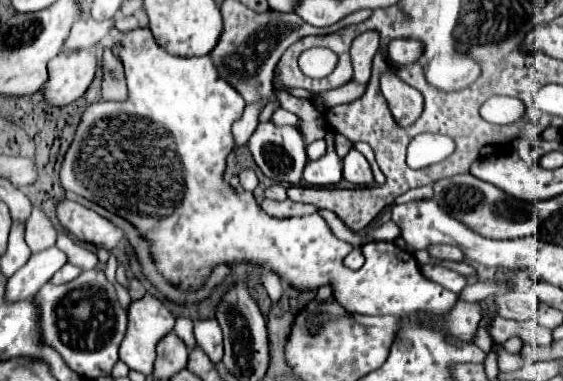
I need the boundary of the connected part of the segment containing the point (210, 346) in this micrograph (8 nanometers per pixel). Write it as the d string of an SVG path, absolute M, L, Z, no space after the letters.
M214 318L194 322L194 338L204 352L208 352L212 362L222 360L222 330Z

